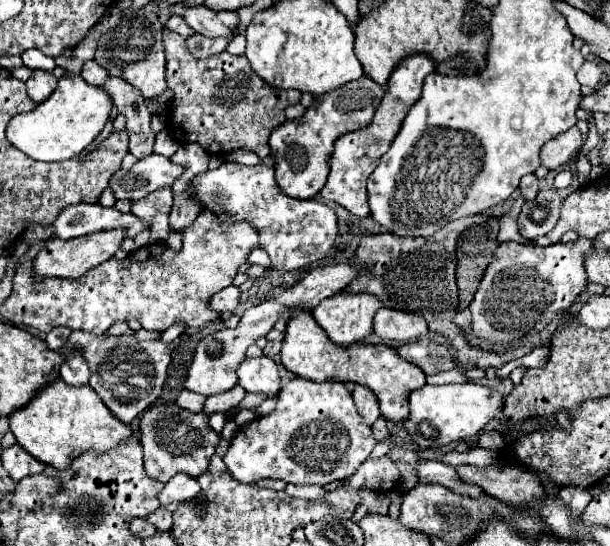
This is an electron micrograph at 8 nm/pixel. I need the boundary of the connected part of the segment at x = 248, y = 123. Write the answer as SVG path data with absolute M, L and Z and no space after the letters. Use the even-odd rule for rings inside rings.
M164 31L162 37L168 67L166 67L166 83L172 89L174 97L168 103L168 131L180 141L190 143L190 139L198 139L198 145L210 155L226 155L232 149L248 149L264 159L270 153L268 137L270 133L286 121L284 109L288 107L288 93L274 91L268 83L262 83L256 75L250 75L252 67L244 55L230 55L222 51L210 59L194 59L186 51L186 39L178 33ZM222 83L234 83L238 91L242 91L242 99L238 99L238 107L222 107L222 99L218 99L218 87Z

